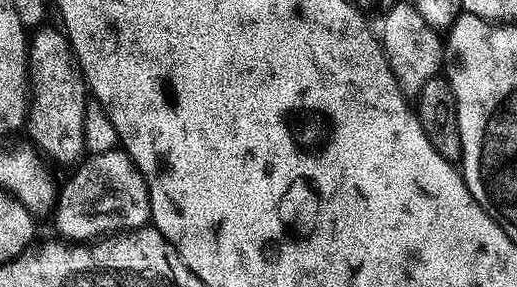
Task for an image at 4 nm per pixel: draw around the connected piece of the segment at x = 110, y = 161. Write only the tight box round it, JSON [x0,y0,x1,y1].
[52,147,151,243]

